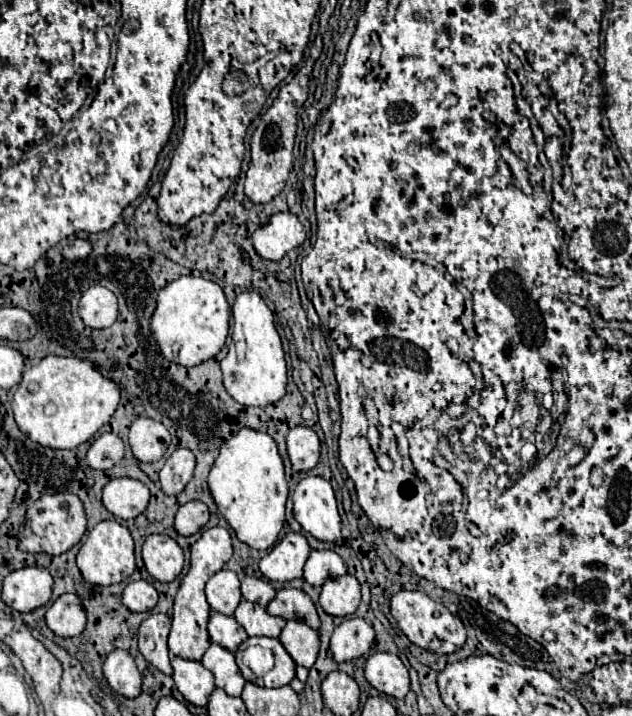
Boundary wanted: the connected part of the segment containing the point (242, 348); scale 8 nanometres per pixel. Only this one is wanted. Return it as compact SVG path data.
M241 293L233 305L233 341L227 357L221 361L227 393L243 405L269 405L285 395L287 363L281 337L275 331L273 313L259 293Z

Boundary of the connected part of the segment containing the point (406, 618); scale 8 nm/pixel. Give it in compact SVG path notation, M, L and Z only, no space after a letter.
M405 591L395 593L391 597L391 615L397 617L397 625L409 637L409 641L423 649L429 649L431 641L437 639L437 641L441 641L441 651L445 649L447 653L455 653L465 643L465 627L463 627L461 619L453 617L441 603L435 603L421 591L415 591L415 605L405 605Z

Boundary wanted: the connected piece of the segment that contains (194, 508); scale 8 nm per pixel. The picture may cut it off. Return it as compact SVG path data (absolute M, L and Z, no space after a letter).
M189 501L175 515L175 531L183 537L195 535L209 521L209 509L201 501Z

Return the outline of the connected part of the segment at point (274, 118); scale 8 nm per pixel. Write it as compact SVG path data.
M299 71L285 87L281 87L279 97L275 99L271 109L261 117L259 127L251 137L251 163L245 175L245 195L253 203L269 203L271 199L275 199L283 191L289 171L293 169L297 109L303 105L307 97L307 87L305 83L301 83L301 75L305 75L305 71Z

